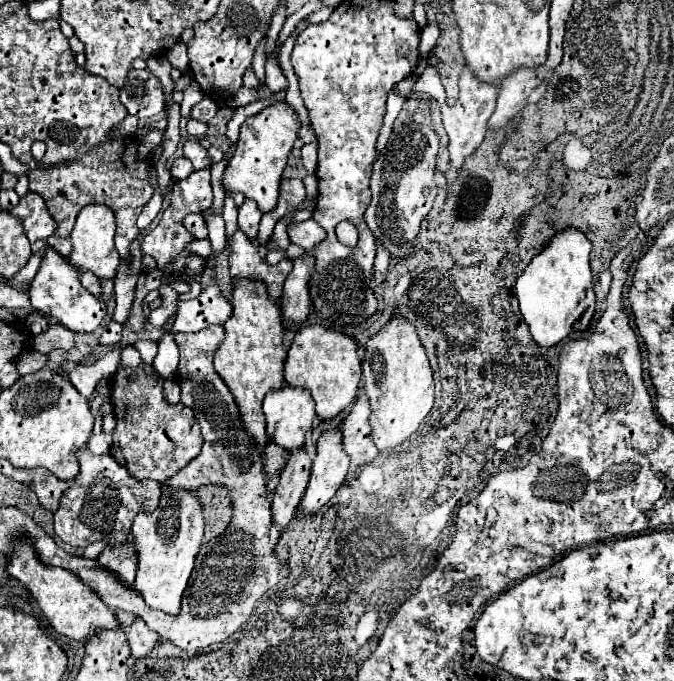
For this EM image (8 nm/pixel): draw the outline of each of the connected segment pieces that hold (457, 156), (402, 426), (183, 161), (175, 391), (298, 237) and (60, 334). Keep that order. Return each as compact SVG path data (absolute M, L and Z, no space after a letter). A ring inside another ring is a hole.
M469 67L463 69L461 79L459 79L459 99L451 109L441 109L443 113L443 127L449 135L449 171L445 175L447 185L445 191L451 191L453 181L459 173L459 169L463 167L465 159L471 157L475 153L475 149L483 143L485 137L485 127L487 121L491 117L491 113L495 111L495 99L497 99L497 91L499 87L493 87L489 83L477 83L477 79L473 79L473 73L469 73Z
M391 319L371 337L363 359L363 387L371 403L371 435L379 451L389 451L407 441L433 407L433 375L425 349L407 319Z
M177 157L173 163L171 163L171 175L173 179L185 179L193 173L193 165L187 157Z
M167 379L165 381L165 399L167 399L167 403L177 405L179 403L179 395L181 395L181 389L175 385L175 381Z
M315 219L298 223L289 221L287 233L291 243L295 243L297 247L301 247L305 251L313 251L313 247L317 247L317 241L325 237L325 229Z
M59 323L49 327L47 333L33 337L33 349L39 353L51 353L53 349L65 349L71 351L75 347L75 333L67 327L61 327Z

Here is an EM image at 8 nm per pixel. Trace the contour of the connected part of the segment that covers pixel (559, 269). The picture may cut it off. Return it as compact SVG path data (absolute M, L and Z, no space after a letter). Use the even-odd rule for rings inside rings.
M577 229L557 233L551 243L529 263L515 283L523 321L541 349L551 349L573 331L585 331L595 311L595 293L589 267L591 241Z

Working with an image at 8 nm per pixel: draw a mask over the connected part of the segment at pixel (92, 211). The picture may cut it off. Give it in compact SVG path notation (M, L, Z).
M87 205L75 221L75 227L69 235L71 239L71 253L65 257L77 271L85 273L91 271L95 277L99 279L113 279L117 273L117 267L121 263L121 257L117 255L115 243L115 219L113 219L113 211L109 211L109 207L105 205Z

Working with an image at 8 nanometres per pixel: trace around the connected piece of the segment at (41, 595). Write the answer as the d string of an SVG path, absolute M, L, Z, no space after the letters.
M17 543L15 553L9 555L7 571L11 577L15 577L21 585L25 585L29 589L29 593L35 597L41 611L49 619L51 627L59 635L65 635L65 637L85 645L99 631L121 627L115 613L97 595L93 595L93 591L89 591L89 587L85 587L85 583L79 583L79 579L73 573L61 571L61 567L41 567L41 563L37 563L37 557L33 555L33 551L29 551L29 543Z

